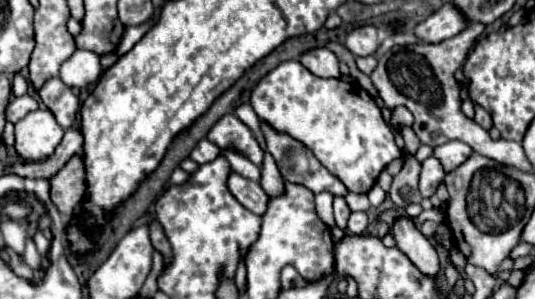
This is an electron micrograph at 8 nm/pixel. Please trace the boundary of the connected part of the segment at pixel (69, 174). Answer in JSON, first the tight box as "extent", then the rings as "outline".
{"extent":[52,155,86,217],"outline":[[[74,155],[52,179],[52,201],[60,213],[72,217],[86,195],[86,169],[82,155]]]}

